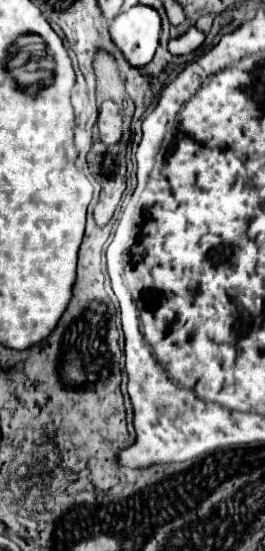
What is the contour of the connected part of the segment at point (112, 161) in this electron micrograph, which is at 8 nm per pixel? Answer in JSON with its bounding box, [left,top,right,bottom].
[87,48,133,228]

